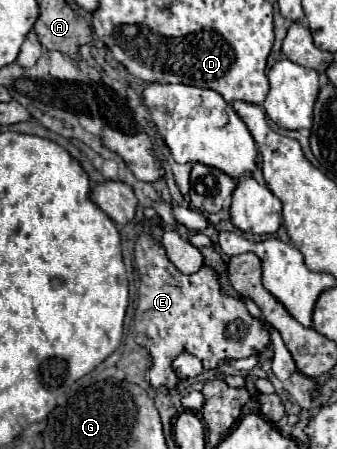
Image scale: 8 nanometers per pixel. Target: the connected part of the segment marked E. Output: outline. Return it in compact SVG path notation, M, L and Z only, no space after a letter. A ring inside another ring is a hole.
M150 234L138 238L134 254L140 276L140 300L134 314L134 340L152 356L152 368L146 372L146 380L154 388L174 388L178 384L178 376L172 370L172 360L182 352L200 358L204 370L212 370L224 364L226 358L260 356L266 350L270 344L268 328L262 320L250 316L246 306L236 296L224 294L218 274L210 266L202 266L192 276L182 274Z

